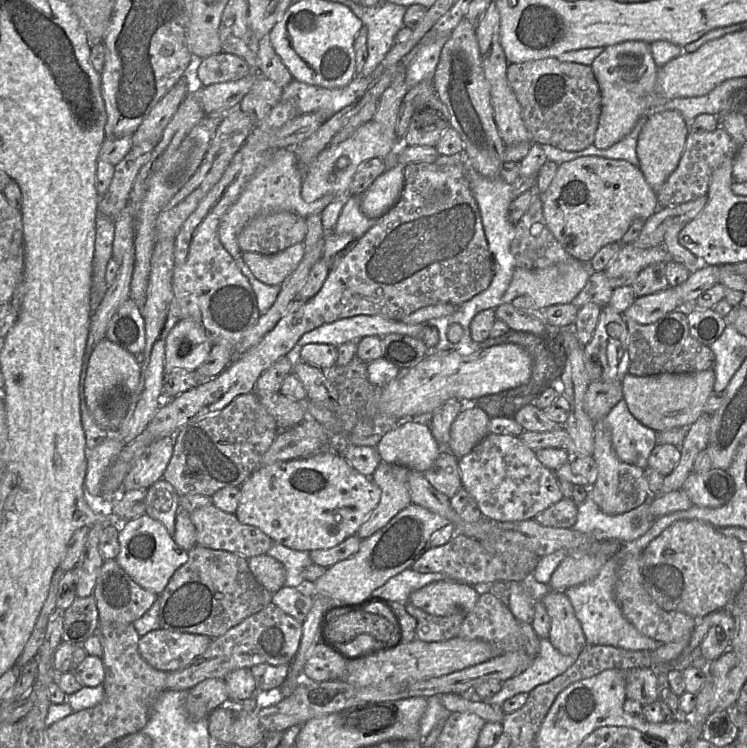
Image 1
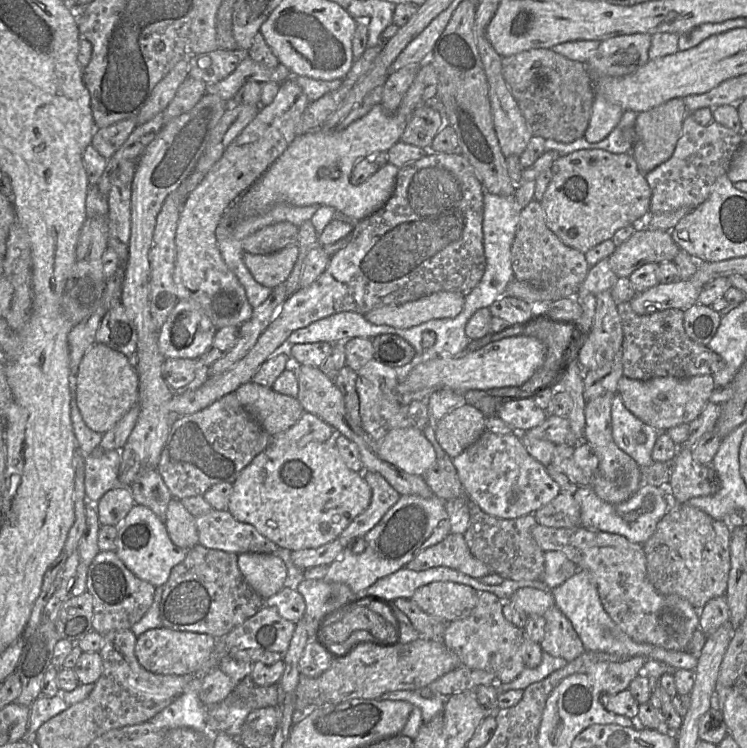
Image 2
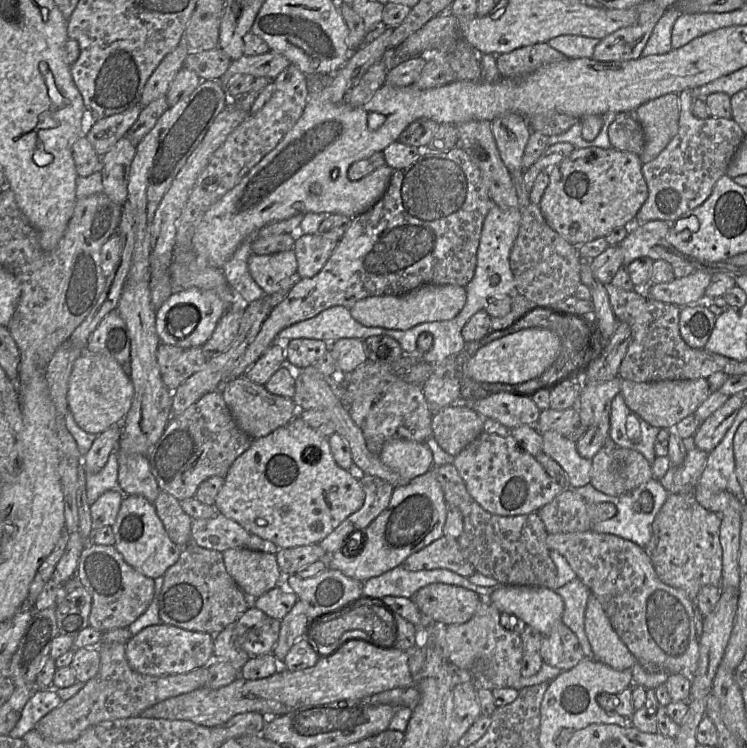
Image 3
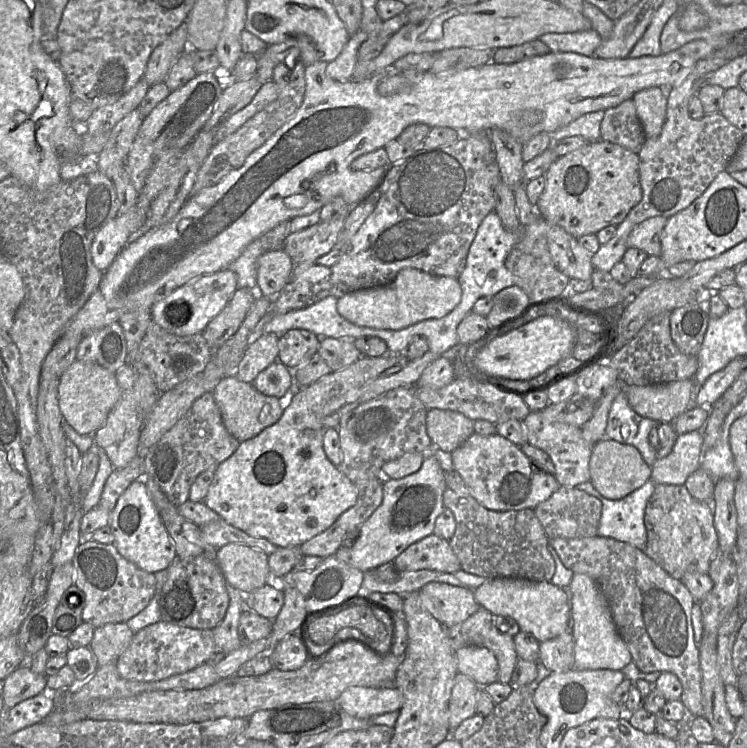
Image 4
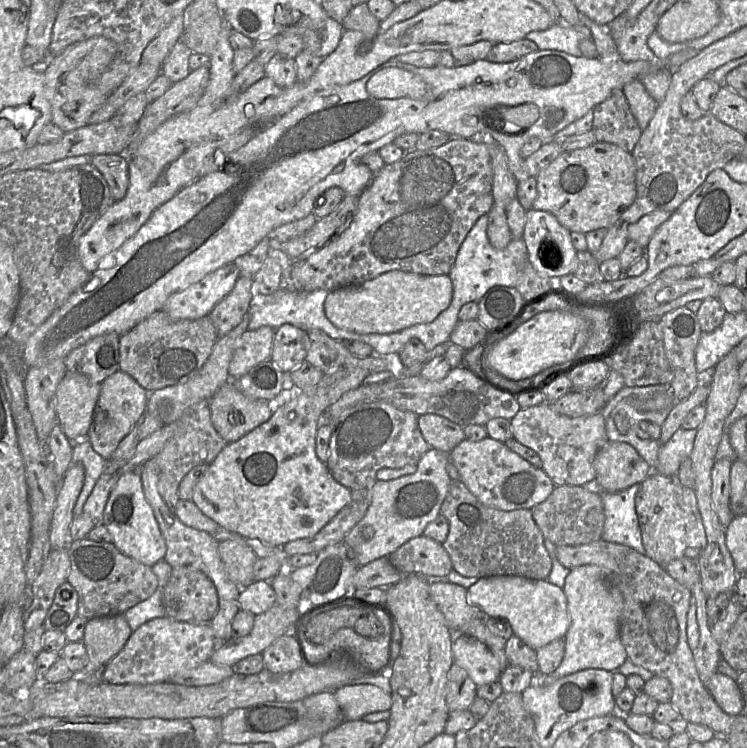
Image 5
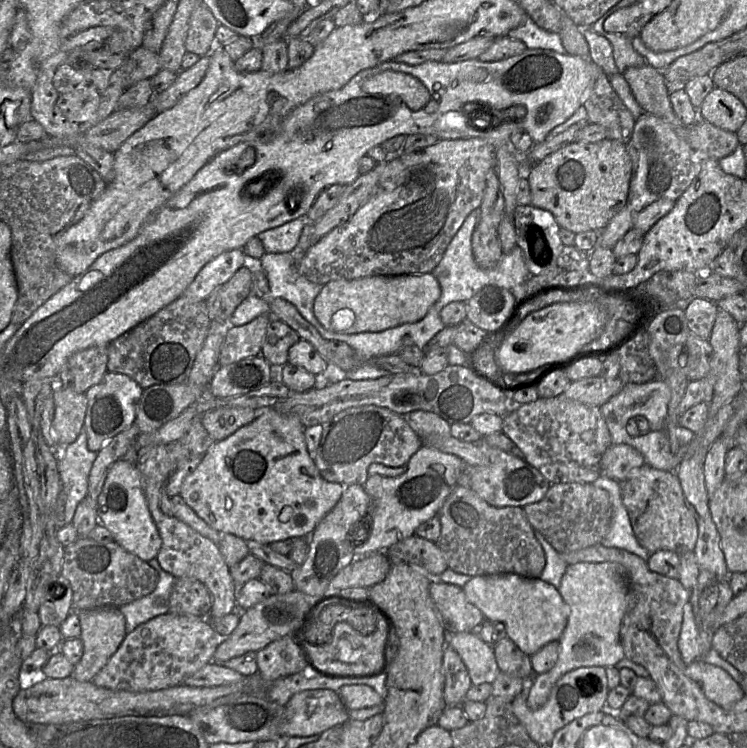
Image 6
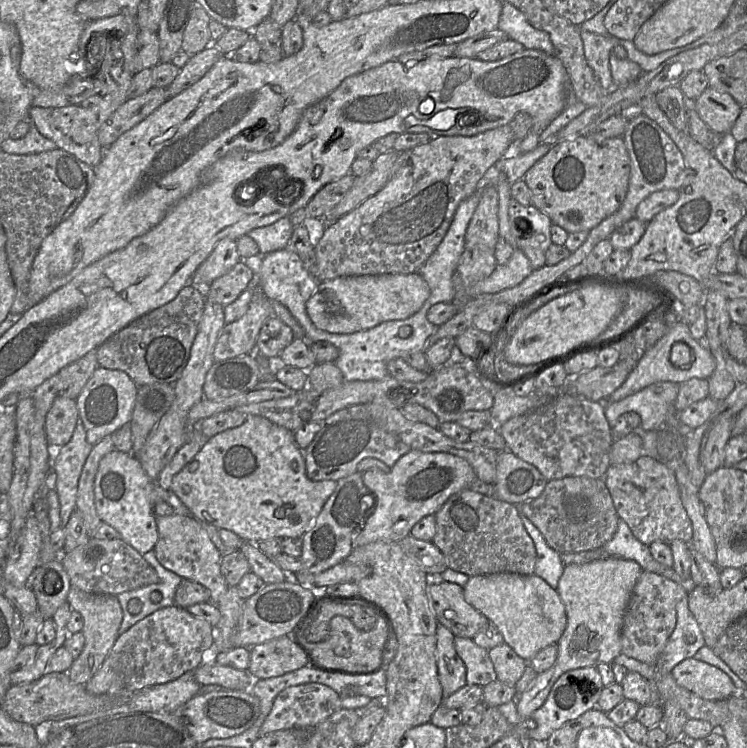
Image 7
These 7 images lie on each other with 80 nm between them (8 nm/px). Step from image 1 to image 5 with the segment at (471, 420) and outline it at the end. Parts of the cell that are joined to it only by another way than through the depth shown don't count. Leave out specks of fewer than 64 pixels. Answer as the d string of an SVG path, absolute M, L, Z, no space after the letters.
M426 413L418 416L418 426L424 440L435 449L450 453L465 439L463 427L447 418Z

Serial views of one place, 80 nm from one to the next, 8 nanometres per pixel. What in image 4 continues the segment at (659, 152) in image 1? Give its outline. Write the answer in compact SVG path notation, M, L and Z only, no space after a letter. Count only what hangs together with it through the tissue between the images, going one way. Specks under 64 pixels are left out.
M653 87L637 92L632 100L646 139L659 137L666 120L668 96Z

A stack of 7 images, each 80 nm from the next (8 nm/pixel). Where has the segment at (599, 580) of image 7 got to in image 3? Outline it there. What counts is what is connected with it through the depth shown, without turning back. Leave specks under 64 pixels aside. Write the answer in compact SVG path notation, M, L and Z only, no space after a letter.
M593 594L587 602L585 633L594 659L616 670L632 668L636 664L636 658L614 630L601 603Z

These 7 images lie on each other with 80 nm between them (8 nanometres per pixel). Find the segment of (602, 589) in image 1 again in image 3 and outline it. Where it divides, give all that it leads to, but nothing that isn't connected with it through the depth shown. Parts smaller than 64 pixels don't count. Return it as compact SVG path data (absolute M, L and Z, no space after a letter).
M579 579L555 590L564 601L562 622L575 633L586 658L593 658L592 648L585 633L585 612L591 590Z

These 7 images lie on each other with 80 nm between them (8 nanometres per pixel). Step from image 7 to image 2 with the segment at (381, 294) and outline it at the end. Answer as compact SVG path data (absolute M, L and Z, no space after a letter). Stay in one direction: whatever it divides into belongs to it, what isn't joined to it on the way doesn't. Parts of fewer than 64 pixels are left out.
M442 291L401 305L386 305L364 314L375 325L408 329L435 319L452 319L463 310L466 296Z

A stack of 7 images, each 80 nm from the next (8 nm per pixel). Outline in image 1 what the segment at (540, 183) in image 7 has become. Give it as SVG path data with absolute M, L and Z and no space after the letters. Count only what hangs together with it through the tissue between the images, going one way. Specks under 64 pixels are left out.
M598 156L579 157L560 164L542 201L550 231L582 263L590 263L602 247L620 243L634 220L646 220L660 208L655 191L639 167L625 160Z

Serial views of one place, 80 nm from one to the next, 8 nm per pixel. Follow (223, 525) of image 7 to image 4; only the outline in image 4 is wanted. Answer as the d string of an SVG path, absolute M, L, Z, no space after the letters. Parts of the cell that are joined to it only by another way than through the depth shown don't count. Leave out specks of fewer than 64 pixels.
M404 354L381 357L361 357L341 370L321 377L294 395L281 418L260 434L241 442L237 450L216 469L213 482L203 503L227 524L254 538L263 538L278 548L300 547L303 543L329 528L338 517L355 505L357 487L327 458L323 450L322 409L351 390L380 378L386 369L399 365L404 368L410 360Z

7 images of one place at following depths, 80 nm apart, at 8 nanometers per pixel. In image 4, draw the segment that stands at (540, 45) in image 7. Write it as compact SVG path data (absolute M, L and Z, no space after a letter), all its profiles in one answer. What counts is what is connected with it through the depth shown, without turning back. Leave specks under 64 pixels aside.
M586 30L573 33L549 33L539 38L552 52L571 52L587 57L595 56L597 47L602 39L595 30Z

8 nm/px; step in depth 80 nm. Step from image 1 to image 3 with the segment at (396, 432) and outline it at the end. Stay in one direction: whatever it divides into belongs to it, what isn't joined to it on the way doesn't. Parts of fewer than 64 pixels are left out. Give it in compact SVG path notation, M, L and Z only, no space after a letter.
M402 438L387 441L379 456L384 465L405 481L425 474L434 466L432 451L425 443Z

